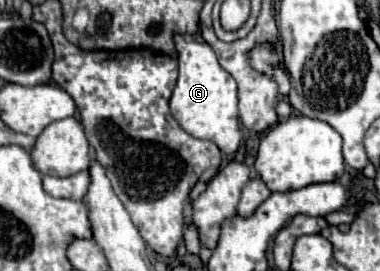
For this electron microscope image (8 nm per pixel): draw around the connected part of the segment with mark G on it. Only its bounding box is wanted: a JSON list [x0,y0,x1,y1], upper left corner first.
[170,35,242,153]

